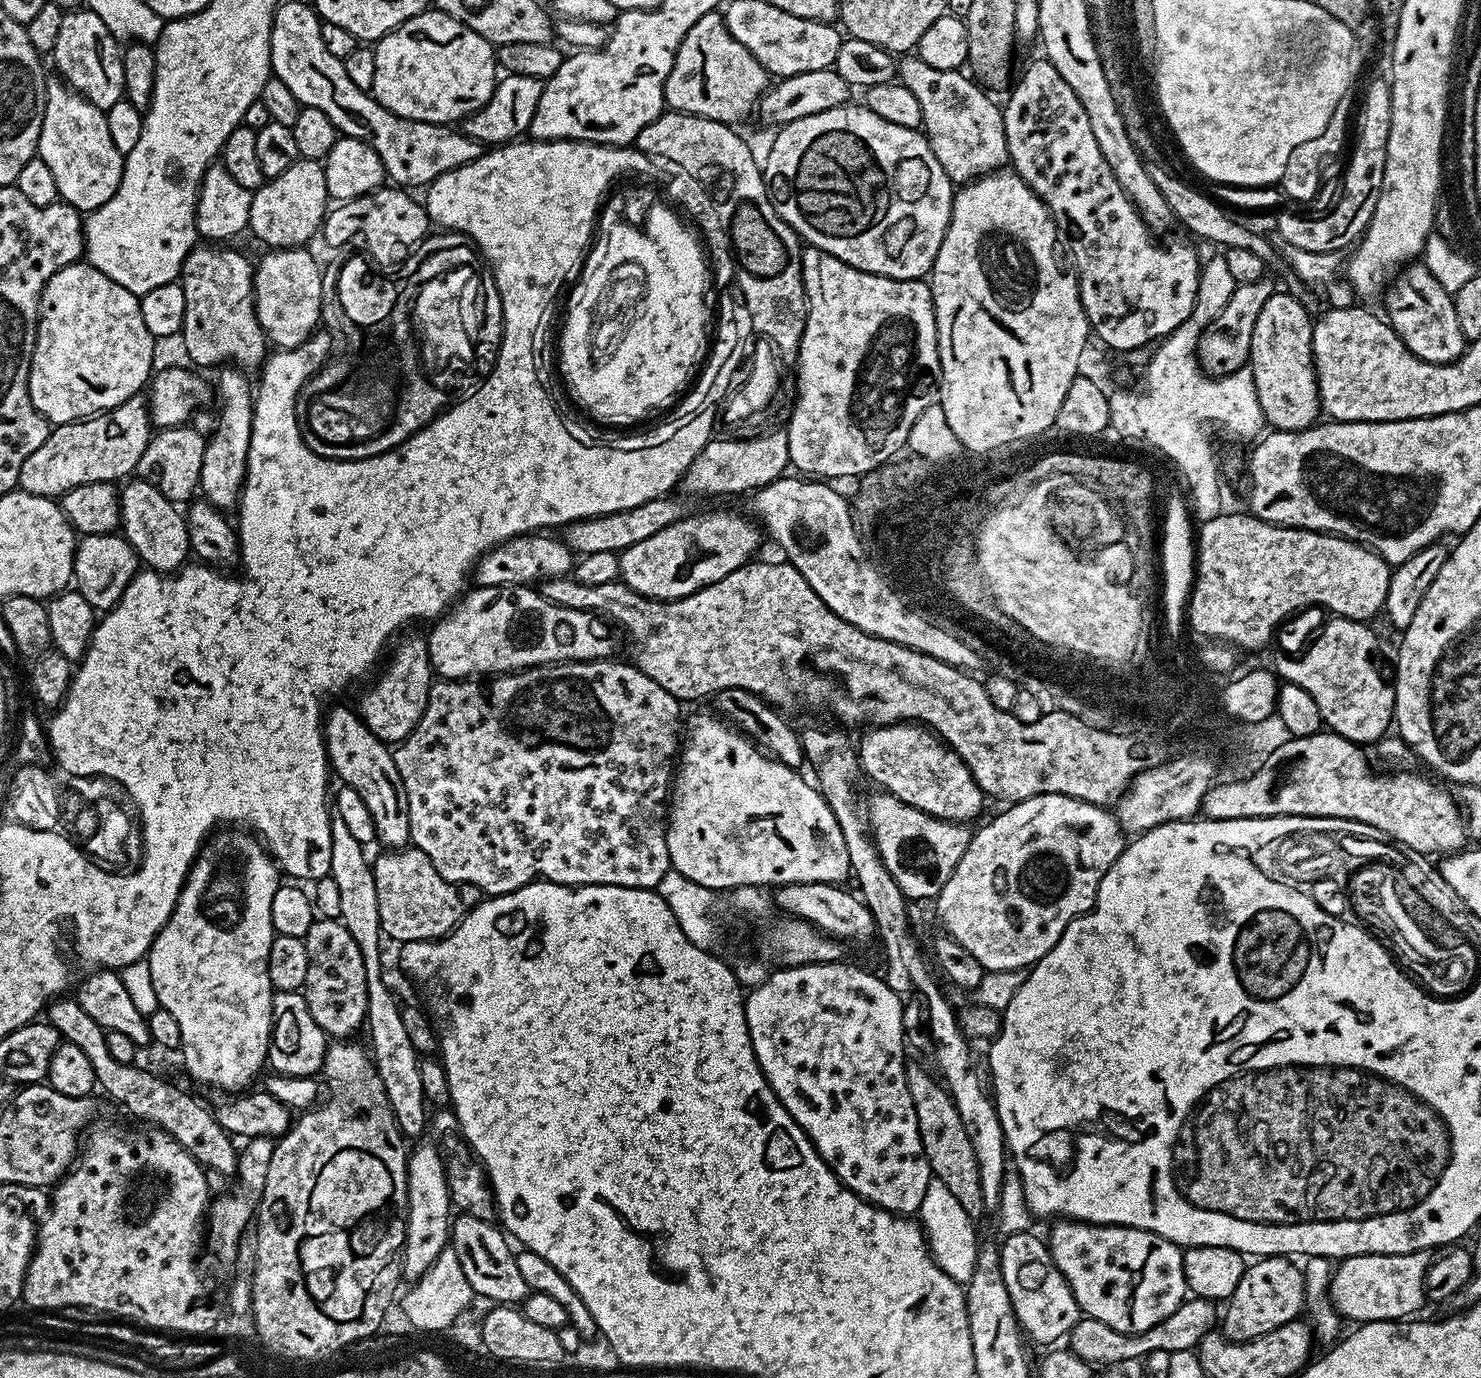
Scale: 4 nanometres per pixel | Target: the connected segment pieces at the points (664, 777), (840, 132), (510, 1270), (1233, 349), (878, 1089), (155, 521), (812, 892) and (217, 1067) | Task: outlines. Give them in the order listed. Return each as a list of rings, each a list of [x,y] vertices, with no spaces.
[[[605,658],[602,660],[566,660],[562,664],[544,664],[541,668],[526,668],[522,672],[509,672],[497,675],[495,678],[480,679],[469,678],[466,680],[446,680],[437,679],[433,683],[428,695],[428,705],[414,730],[399,744],[395,745],[392,752],[393,760],[397,764],[398,772],[401,774],[402,786],[405,788],[406,798],[409,804],[410,836],[411,847],[422,850],[426,858],[446,878],[451,884],[466,885],[472,884],[479,888],[481,893],[488,896],[505,896],[508,892],[513,892],[519,888],[525,888],[533,883],[537,878],[549,884],[567,884],[569,886],[579,886],[581,884],[605,884],[606,886],[626,886],[627,888],[650,888],[659,889],[662,878],[670,871],[670,854],[668,853],[668,814],[670,811],[670,785],[674,780],[674,761],[678,756],[678,749],[682,744],[682,724],[680,728],[680,708],[681,701],[671,696],[654,678],[642,674],[639,668],[631,662],[619,664],[616,658]]]
[[[849,102],[843,104],[840,108],[834,110],[822,110],[822,114],[810,114],[806,118],[798,118],[794,122],[783,125],[779,129],[780,132],[772,140],[772,145],[768,148],[768,157],[763,157],[762,160],[762,171],[764,173],[764,183],[768,186],[768,197],[772,199],[772,205],[778,215],[783,218],[787,224],[796,231],[796,235],[800,237],[801,241],[805,245],[822,250],[826,254],[830,254],[834,258],[838,258],[842,262],[846,262],[850,266],[854,266],[858,270],[863,272],[869,272],[870,274],[878,274],[879,276],[885,276],[886,278],[894,278],[895,280],[918,280],[927,277],[932,271],[934,262],[938,258],[938,250],[942,246],[942,238],[946,234],[948,229],[948,223],[952,217],[952,197],[954,195],[954,185],[951,180],[948,180],[946,174],[943,172],[942,166],[938,164],[937,158],[934,156],[934,151],[928,145],[928,137],[925,136],[923,131],[915,128],[907,128],[906,126],[894,126],[894,122],[886,122],[886,118],[878,118],[878,114],[874,114],[868,108],[861,106],[859,103]]]
[[[457,1215],[451,1221],[450,1247],[457,1254],[459,1265],[477,1297],[485,1296],[493,1300],[491,1303],[496,1306],[520,1306],[528,1299],[530,1290],[522,1273],[518,1271],[513,1245],[495,1223],[473,1216]]]
[[[1265,278],[1258,282],[1246,282],[1237,284],[1236,289],[1216,319],[1204,333],[1201,334],[1197,343],[1197,357],[1200,367],[1213,378],[1219,378],[1245,367],[1249,363],[1251,354],[1251,338],[1254,335],[1254,326],[1257,325],[1258,314],[1262,306],[1269,301],[1274,293],[1271,279]]]
[[[845,962],[830,964],[793,964],[781,967],[781,972],[765,975],[764,981],[755,985],[747,993],[744,1002],[746,1026],[750,1034],[752,1049],[760,1069],[768,1079],[774,1094],[780,1099],[780,1105],[794,1118],[794,1122],[802,1129],[816,1147],[816,1152],[830,1166],[830,1170],[854,1194],[858,1194],[875,1208],[905,1218],[919,1213],[922,1198],[926,1198],[926,1186],[934,1179],[930,1170],[930,1162],[922,1152],[922,1138],[918,1134],[918,1114],[914,1114],[914,1102],[910,1098],[910,1090],[906,1082],[906,1059],[904,1060],[904,1027],[902,1026],[902,1006],[898,994],[890,990],[887,979],[875,976],[864,968],[855,968]]]
[[[132,478],[119,489],[120,528],[128,545],[151,571],[171,574],[189,559],[188,522],[183,511],[150,482]]]
[[[782,884],[775,889],[774,904],[782,908],[789,917],[804,920],[813,928],[837,938],[842,942],[857,940],[864,944],[875,937],[876,926],[870,909],[855,891],[847,892],[844,886],[834,884]]]
[[[255,835],[248,836],[216,836],[203,845],[202,851],[192,862],[188,877],[180,891],[178,902],[162,930],[154,938],[152,948],[147,954],[150,966],[151,981],[154,982],[154,991],[157,994],[159,1007],[170,1010],[178,1022],[178,1030],[182,1030],[179,1051],[184,1052],[184,1068],[200,1084],[208,1088],[221,1088],[224,1094],[240,1094],[251,1089],[256,1075],[266,1068],[268,1058],[268,1043],[272,1040],[272,998],[274,989],[268,973],[268,959],[272,945],[272,919],[270,918],[270,902],[274,902],[274,894],[280,889],[282,873],[275,860],[266,851],[265,845]]]

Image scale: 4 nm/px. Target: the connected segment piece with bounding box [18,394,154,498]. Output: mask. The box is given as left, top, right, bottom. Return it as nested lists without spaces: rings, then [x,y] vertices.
[[[143,395],[131,396],[116,408],[106,412],[98,412],[83,420],[75,420],[73,424],[58,424],[49,431],[46,442],[22,462],[19,491],[29,492],[35,496],[49,498],[63,497],[65,492],[74,490],[74,486],[86,486],[90,482],[120,482],[131,477],[138,466],[138,458],[142,458],[142,450],[146,450],[148,440],[154,434],[154,425],[148,414],[148,401]]]

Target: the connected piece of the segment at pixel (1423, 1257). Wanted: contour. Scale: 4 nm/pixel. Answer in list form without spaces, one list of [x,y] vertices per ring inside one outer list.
[[[1428,1252],[1346,1256],[1335,1265],[1330,1281],[1332,1304],[1345,1321],[1369,1324],[1371,1320],[1407,1321],[1426,1304],[1424,1279],[1432,1267]]]

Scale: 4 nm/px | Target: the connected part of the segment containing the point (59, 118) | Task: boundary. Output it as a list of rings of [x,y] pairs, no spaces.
[[[49,79],[44,99],[38,158],[46,162],[46,166],[50,166],[50,174],[54,174],[54,183],[58,185],[59,199],[81,214],[101,208],[103,204],[110,202],[110,198],[114,198],[118,190],[124,173],[124,157],[125,153],[120,152],[118,146],[114,146],[114,141],[110,139],[110,126],[105,109],[94,106],[89,100],[73,92],[63,80]]]

